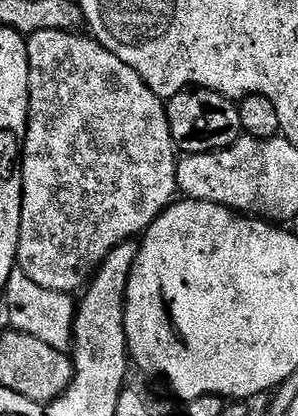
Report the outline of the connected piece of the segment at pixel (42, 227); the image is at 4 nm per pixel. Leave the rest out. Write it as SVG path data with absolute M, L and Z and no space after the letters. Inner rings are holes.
M60 29L40 30L38 33L32 33L26 41L26 49L28 50L28 66L30 67L30 96L38 96L42 92L44 86L44 60L70 60L76 64L82 62L82 66L86 64L86 72L82 70L84 78L88 78L88 116L84 114L84 126L78 124L78 128L64 128L64 126L44 126L44 104L38 102L30 102L30 121L26 123L26 138L22 141L22 154L20 157L20 171L22 173L22 221L20 222L20 238L18 239L18 263L17 267L28 278L32 278L38 286L44 286L46 290L56 290L57 292L77 293L93 277L98 271L98 267L106 260L106 255L114 249L117 244L125 244L131 238L137 237L139 234L145 233L150 223L156 219L159 214L171 204L175 203L176 195L179 191L178 186L178 161L179 153L174 147L174 139L172 138L172 130L168 126L168 118L166 117L166 106L163 97L160 97L151 90L140 78L140 74L135 68L130 68L125 64L117 51L105 48L102 44L97 44L94 40L89 40L86 36L80 35L77 31L62 31ZM62 168L64 170L64 186L60 186L58 178L52 178L52 172Z

